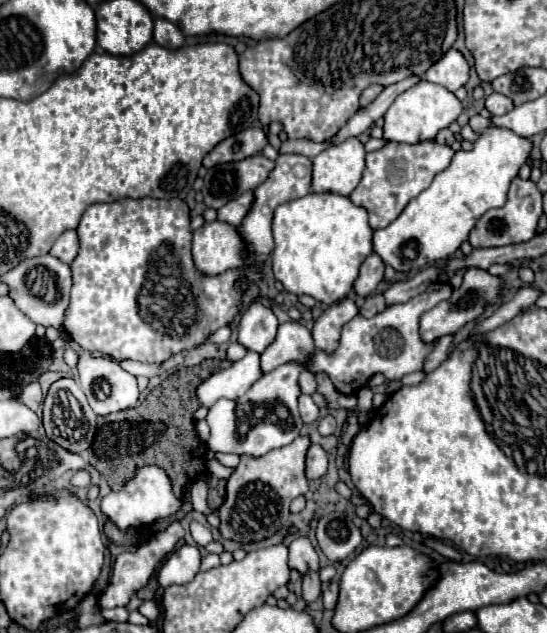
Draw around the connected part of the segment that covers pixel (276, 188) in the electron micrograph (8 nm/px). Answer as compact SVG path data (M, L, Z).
M279 153L279 157L275 159L275 169L269 173L269 177L255 189L255 203L249 211L249 215L243 219L239 231L245 237L245 241L249 243L249 251L251 251L251 261L265 261L265 257L273 251L273 235L271 235L271 223L273 223L273 211L275 207L305 197L311 193L311 159L305 155L297 155L297 153Z

